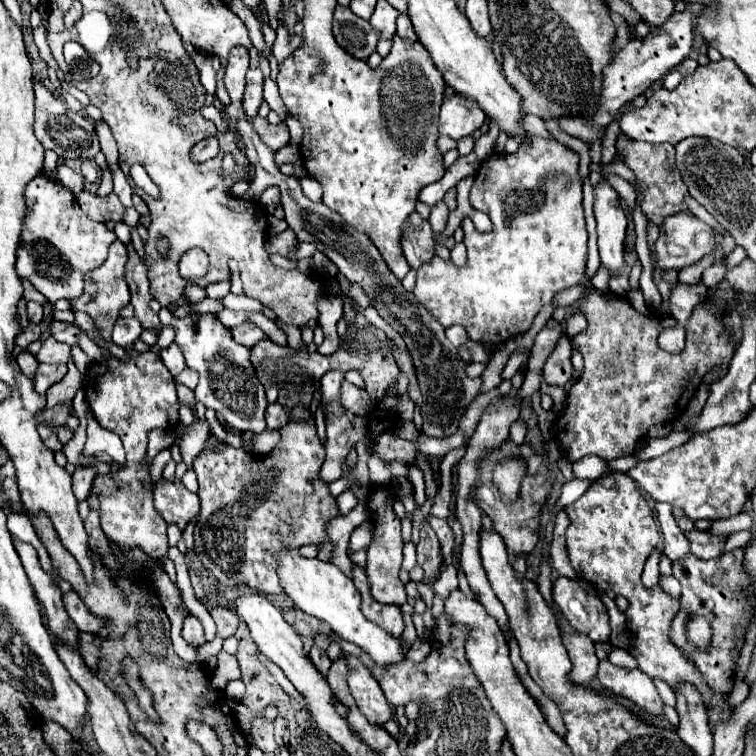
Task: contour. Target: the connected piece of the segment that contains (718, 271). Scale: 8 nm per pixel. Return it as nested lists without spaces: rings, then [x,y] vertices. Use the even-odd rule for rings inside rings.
[[[726,260],[721,264],[713,264],[702,274],[701,282],[708,288],[717,286],[717,284],[725,277]]]

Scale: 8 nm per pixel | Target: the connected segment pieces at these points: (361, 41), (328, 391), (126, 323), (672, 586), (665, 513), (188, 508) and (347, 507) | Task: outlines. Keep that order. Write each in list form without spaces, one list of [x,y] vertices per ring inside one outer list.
[[[341,5],[335,7],[333,35],[335,41],[357,59],[367,59],[379,41],[377,31],[369,21],[353,15],[349,7],[341,7]]]
[[[331,371],[321,379],[321,389],[323,389],[323,403],[327,403],[327,413],[343,415],[341,401],[339,401],[339,385],[343,381],[341,371]]]
[[[119,317],[115,327],[113,327],[113,343],[117,343],[119,347],[131,347],[139,335],[141,335],[141,323],[137,321],[137,317],[131,319],[123,319]]]
[[[663,577],[661,579],[661,587],[665,587],[665,591],[671,595],[671,597],[681,597],[681,585],[675,577]]]
[[[657,503],[655,513],[661,525],[661,533],[663,533],[663,555],[667,555],[671,561],[687,555],[689,541],[683,535],[683,531],[677,527],[675,517],[671,515],[671,507],[667,503]]]
[[[161,479],[155,483],[155,509],[165,519],[165,523],[175,523],[179,529],[185,529],[189,519],[199,513],[199,497],[185,489],[185,485],[175,481]]]
[[[343,491],[343,493],[337,497],[337,505],[339,505],[341,513],[351,511],[351,509],[353,509],[358,502],[359,501],[357,497],[355,497],[355,493],[353,493],[353,491]]]

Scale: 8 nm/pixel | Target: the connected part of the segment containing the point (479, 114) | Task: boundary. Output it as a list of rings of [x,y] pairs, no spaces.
[[[453,93],[441,105],[439,133],[449,135],[455,141],[471,135],[483,123],[485,123],[483,109],[475,101],[469,101],[469,97],[459,97],[457,93]]]

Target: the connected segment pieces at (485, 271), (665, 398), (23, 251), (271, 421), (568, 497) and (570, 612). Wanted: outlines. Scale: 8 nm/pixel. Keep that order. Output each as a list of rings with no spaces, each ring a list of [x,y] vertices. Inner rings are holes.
[[[527,135],[527,141],[513,155],[491,155],[477,171],[475,185],[471,187],[471,207],[491,217],[491,233],[479,233],[469,217],[463,219],[467,265],[457,267],[435,255],[431,261],[417,269],[415,297],[417,301],[443,325],[463,325],[469,339],[479,343],[503,343],[513,335],[529,331],[539,309],[551,299],[573,285],[589,287],[587,269],[587,229],[583,215],[583,191],[579,177],[579,155],[557,143]]]
[[[589,291],[585,293],[577,309],[585,315],[587,319],[587,329],[575,337],[569,337],[571,345],[583,355],[585,361],[585,371],[583,377],[571,387],[567,395],[567,405],[563,415],[557,421],[557,439],[561,447],[567,451],[567,457],[571,461],[581,459],[583,455],[597,455],[605,461],[613,461],[625,455],[631,455],[645,433],[649,431],[651,425],[665,423],[665,421],[675,421],[683,415],[685,405],[691,401],[695,395],[697,387],[703,383],[707,373],[713,371],[723,371],[727,369],[733,351],[735,351],[735,341],[731,331],[725,327],[723,317],[719,315],[719,307],[711,303],[701,303],[693,309],[689,321],[687,321],[687,345],[679,355],[669,355],[667,351],[659,349],[657,337],[665,327],[675,327],[677,321],[673,317],[663,317],[659,313],[653,313],[649,317],[641,315],[639,311],[633,309],[627,297],[615,295],[613,291],[607,293],[597,293]]]
[[[33,177],[25,187],[25,203],[27,211],[15,265],[17,275],[29,279],[51,303],[81,297],[85,273],[105,263],[109,245],[117,239],[115,233],[103,223],[91,221],[77,205],[75,195],[53,177]]]
[[[271,403],[271,405],[267,407],[265,419],[267,419],[267,429],[279,429],[279,427],[287,425],[289,415],[287,415],[287,411],[285,411],[283,405],[279,405],[279,403]]]
[[[573,479],[564,484],[558,502],[551,509],[552,515],[555,517],[561,509],[574,503],[589,488],[591,483],[593,481]]]
[[[559,577],[553,585],[553,601],[579,633],[589,635],[595,643],[609,641],[609,615],[593,585]]]

